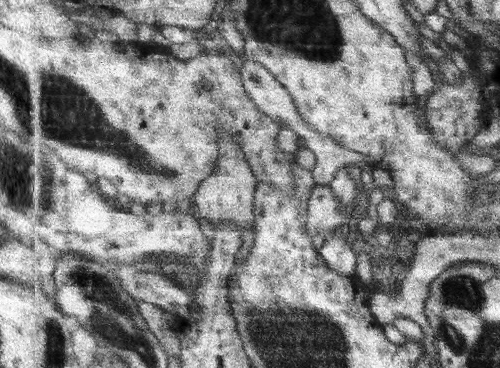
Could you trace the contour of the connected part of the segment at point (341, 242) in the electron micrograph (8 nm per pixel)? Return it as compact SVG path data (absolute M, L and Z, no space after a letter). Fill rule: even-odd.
M329 234L320 248L320 253L333 270L340 271L345 276L353 276L357 270L357 253L353 252L350 241L345 237Z

